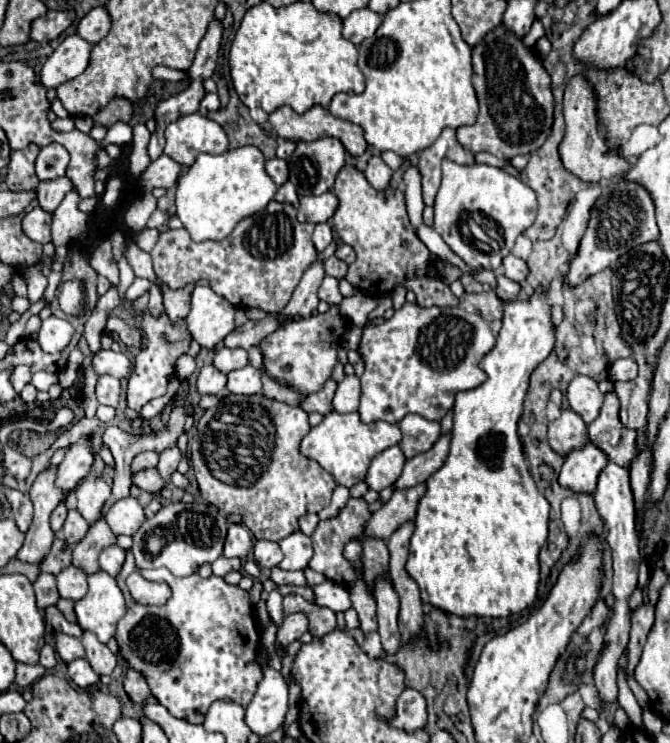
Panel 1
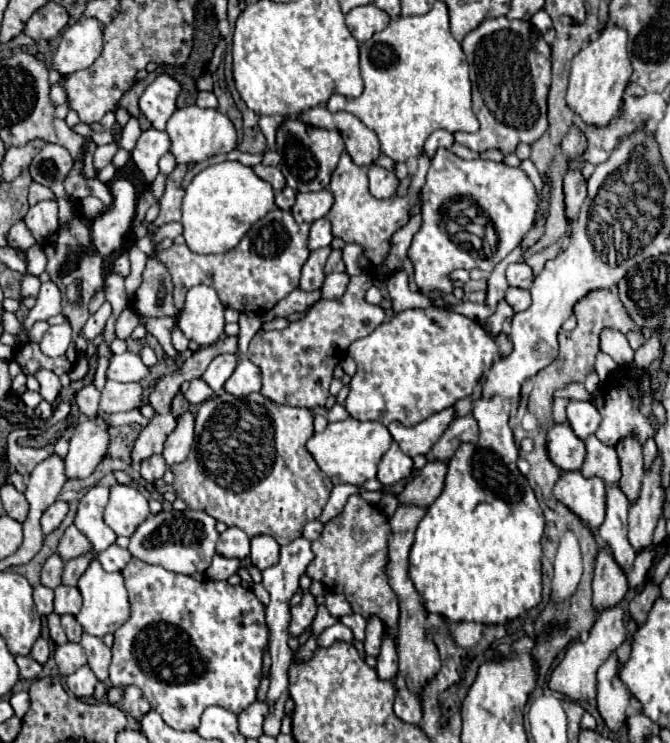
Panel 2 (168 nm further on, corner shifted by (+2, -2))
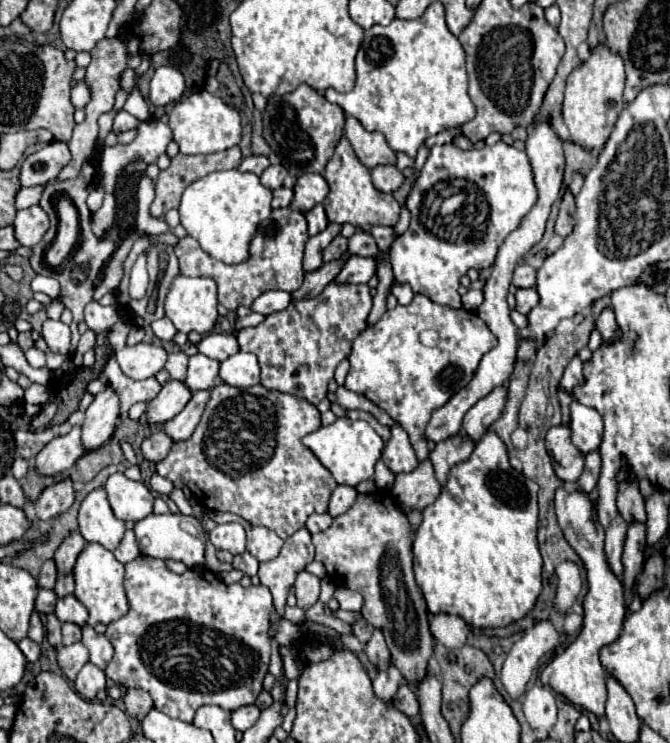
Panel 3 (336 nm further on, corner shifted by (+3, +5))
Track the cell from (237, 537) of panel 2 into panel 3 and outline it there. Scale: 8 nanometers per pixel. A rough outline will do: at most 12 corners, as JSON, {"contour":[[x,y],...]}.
{"contour":[[240,523],[216,525],[208,535],[216,549],[240,555],[246,531]]}

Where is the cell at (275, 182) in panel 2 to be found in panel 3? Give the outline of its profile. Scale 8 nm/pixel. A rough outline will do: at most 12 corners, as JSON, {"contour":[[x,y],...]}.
{"contour":[[270,165],[260,183],[268,189],[293,188],[283,165]]}

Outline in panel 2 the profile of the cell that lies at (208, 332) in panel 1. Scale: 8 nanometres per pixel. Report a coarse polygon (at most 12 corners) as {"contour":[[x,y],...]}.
{"contour":[[211,286],[187,292],[177,318],[183,334],[199,346],[219,340],[225,306]]}

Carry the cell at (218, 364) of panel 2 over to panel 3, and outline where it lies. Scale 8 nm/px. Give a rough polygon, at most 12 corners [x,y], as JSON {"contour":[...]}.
{"contour":[[190,357],[184,385],[190,391],[212,389],[218,361]]}

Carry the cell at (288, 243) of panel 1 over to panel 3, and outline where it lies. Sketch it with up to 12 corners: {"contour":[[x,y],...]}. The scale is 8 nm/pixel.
{"contour":[[274,209],[242,265],[192,237],[174,249],[182,275],[214,279],[226,309],[304,281],[304,215]]}

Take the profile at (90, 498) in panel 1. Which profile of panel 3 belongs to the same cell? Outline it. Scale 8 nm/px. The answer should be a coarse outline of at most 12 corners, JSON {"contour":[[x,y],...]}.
{"contour":[[104,489],[80,505],[80,533],[114,551],[126,533]]}

